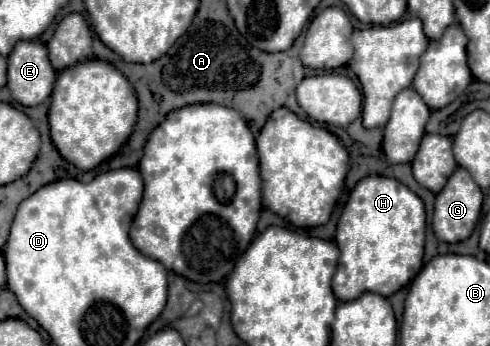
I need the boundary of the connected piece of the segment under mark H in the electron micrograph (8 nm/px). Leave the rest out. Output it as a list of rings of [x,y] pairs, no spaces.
[[[371,175],[357,183],[347,205],[343,207],[341,219],[337,223],[335,243],[341,251],[337,273],[333,277],[333,291],[339,301],[357,299],[363,291],[375,291],[383,297],[397,293],[405,287],[423,267],[423,245],[425,245],[425,209],[423,201],[401,181]]]

